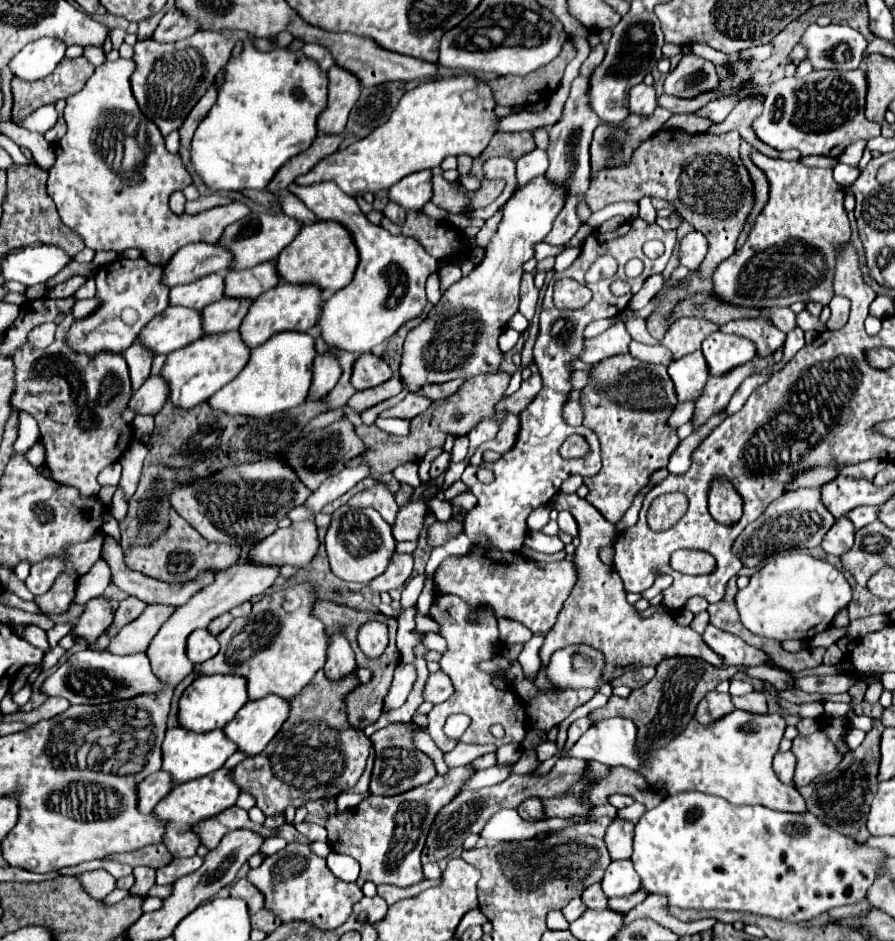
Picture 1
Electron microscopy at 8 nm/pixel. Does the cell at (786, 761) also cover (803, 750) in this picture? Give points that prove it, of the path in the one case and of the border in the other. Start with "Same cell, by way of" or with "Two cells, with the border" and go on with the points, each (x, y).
Two cells, with the border (791, 751), (797, 758), (796, 769), (793, 777), (793, 785)

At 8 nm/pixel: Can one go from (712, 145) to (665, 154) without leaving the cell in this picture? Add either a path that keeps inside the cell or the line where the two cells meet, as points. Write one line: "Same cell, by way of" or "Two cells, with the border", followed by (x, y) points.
Same cell, by way of (689, 152)

